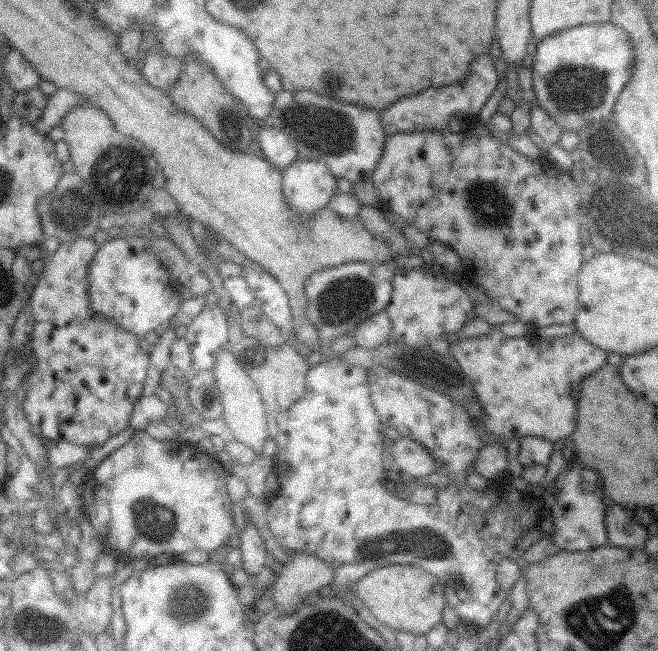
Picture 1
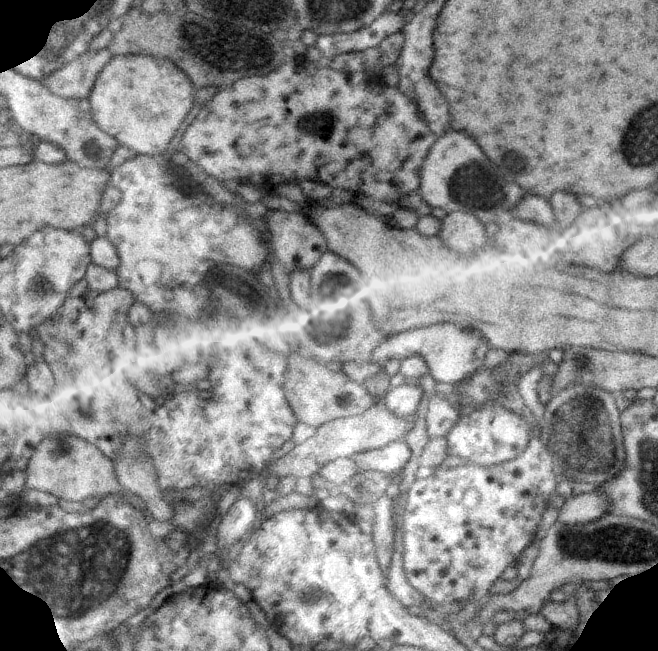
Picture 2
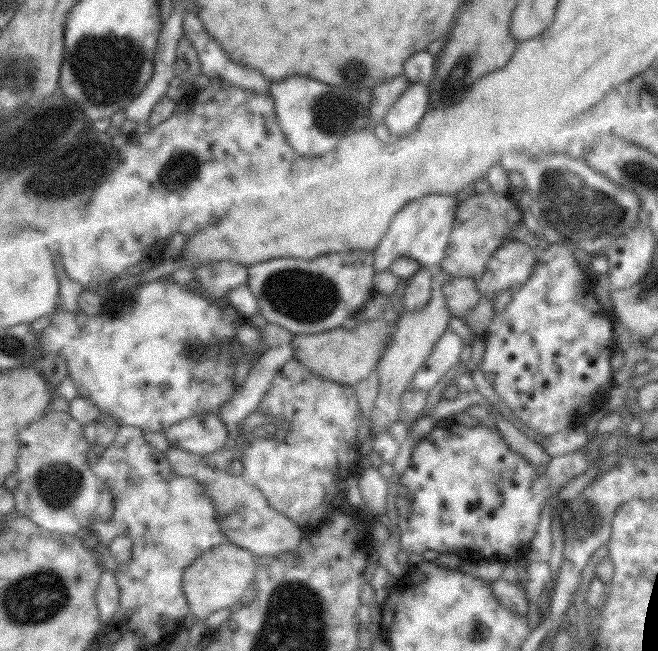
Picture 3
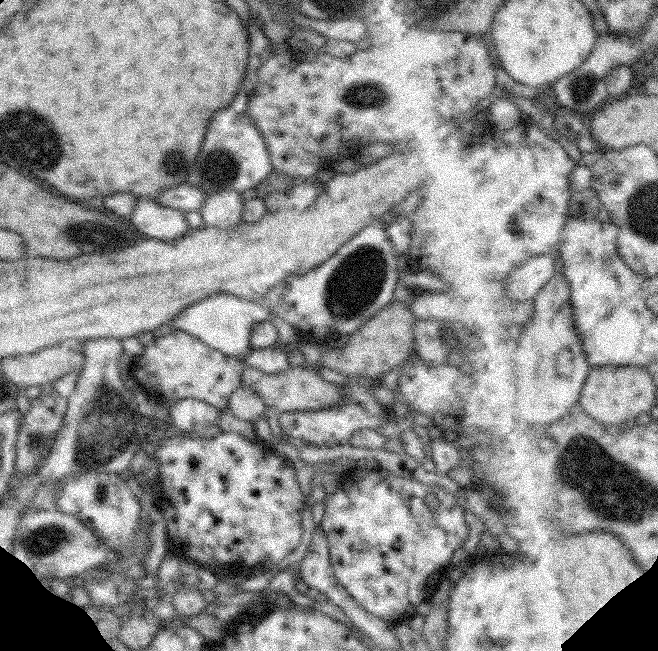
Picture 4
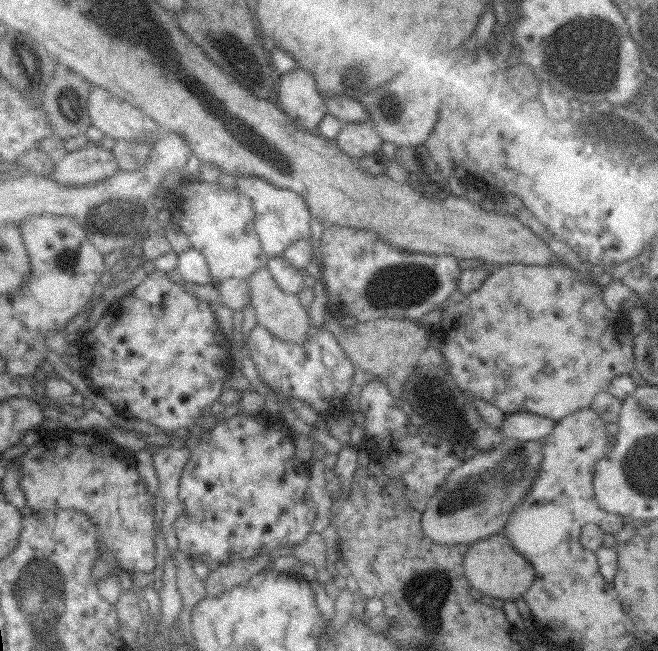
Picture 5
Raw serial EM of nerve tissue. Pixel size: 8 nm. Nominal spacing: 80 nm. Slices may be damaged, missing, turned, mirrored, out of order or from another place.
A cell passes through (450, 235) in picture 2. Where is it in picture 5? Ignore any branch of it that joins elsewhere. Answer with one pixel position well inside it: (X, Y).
(355, 140)

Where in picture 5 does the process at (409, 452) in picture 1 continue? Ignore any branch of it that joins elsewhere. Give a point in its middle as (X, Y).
(523, 427)

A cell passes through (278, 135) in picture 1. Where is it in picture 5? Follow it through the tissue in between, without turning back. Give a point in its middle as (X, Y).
(299, 98)

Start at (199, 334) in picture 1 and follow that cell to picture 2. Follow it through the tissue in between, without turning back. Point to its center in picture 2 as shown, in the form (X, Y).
(402, 402)

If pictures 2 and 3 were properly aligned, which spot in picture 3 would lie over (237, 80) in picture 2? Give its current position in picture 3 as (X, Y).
(88, 193)

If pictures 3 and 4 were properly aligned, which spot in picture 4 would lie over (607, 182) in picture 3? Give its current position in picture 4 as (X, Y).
(66, 429)

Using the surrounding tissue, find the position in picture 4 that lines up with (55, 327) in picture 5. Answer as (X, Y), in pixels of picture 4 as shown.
(138, 557)

